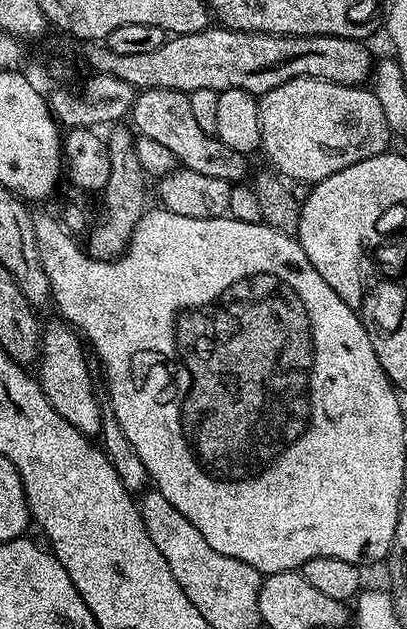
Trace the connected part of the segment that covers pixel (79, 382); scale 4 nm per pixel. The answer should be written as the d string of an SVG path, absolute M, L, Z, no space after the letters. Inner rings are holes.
M55 320L43 327L42 337L40 339L40 357L38 367L38 381L46 400L78 432L89 436L96 436L102 430L102 409L100 402L96 399L96 386L92 383L92 370L88 367L88 358L84 355L86 351L85 343L81 335L73 327L65 324L63 321Z

